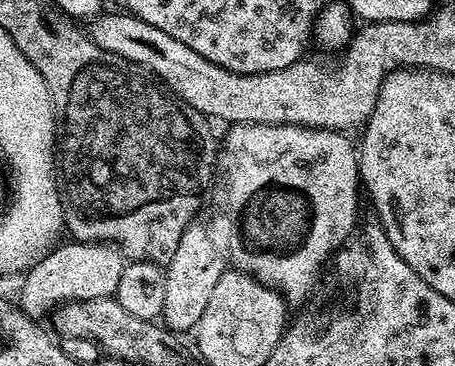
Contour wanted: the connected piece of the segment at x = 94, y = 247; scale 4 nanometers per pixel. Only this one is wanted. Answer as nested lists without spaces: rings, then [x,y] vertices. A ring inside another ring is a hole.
[[[65,242],[56,245],[22,275],[23,287],[19,290],[17,305],[30,318],[43,320],[54,306],[56,309],[65,302],[110,298],[115,293],[125,265],[122,253],[105,242]]]

